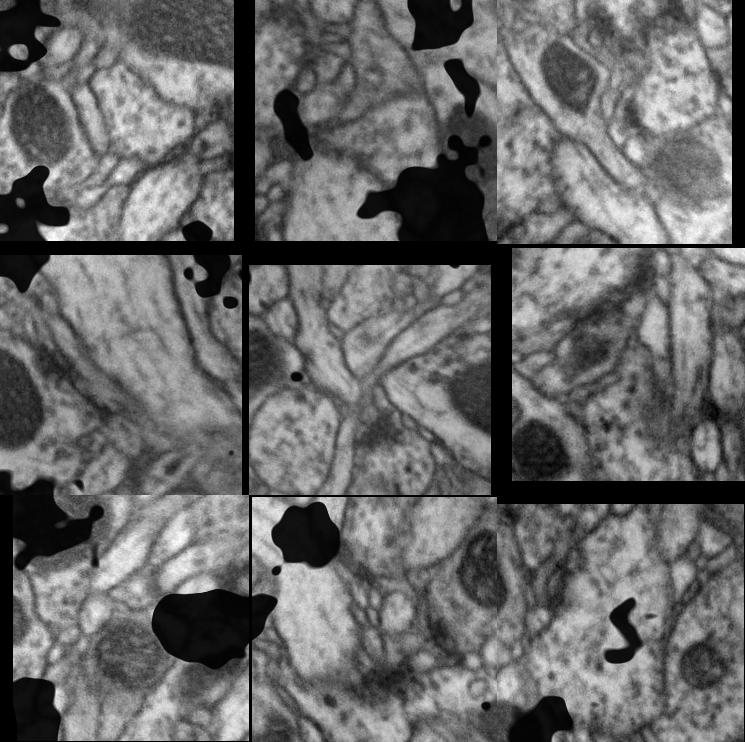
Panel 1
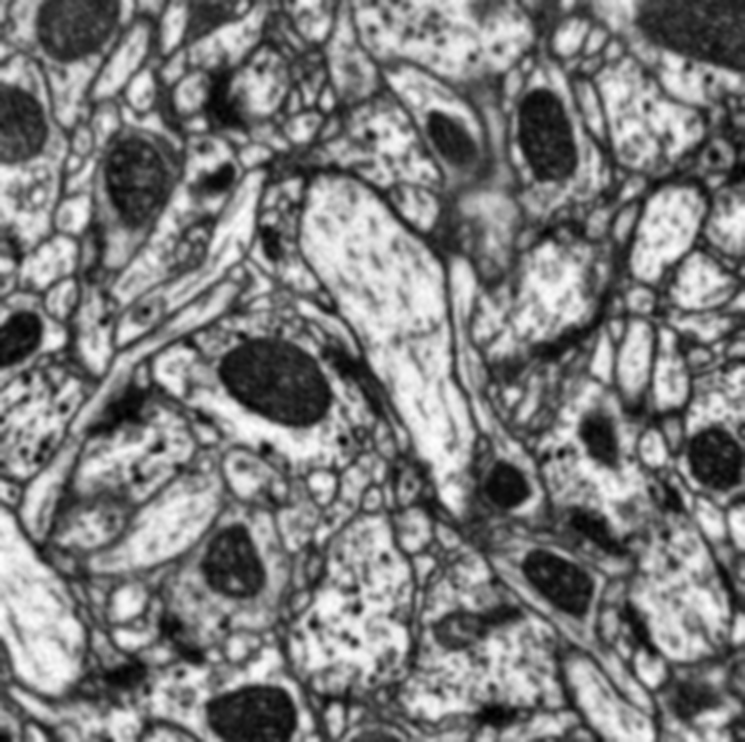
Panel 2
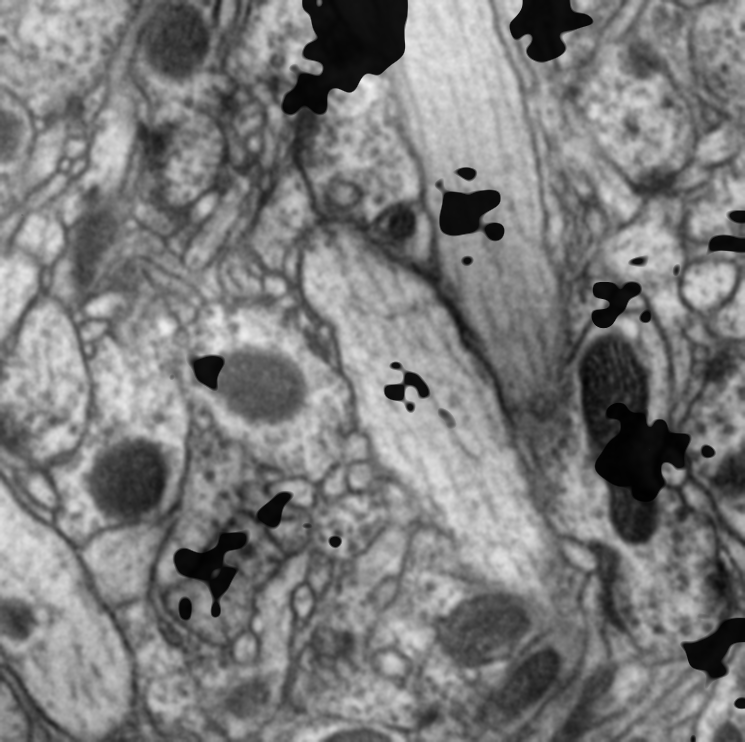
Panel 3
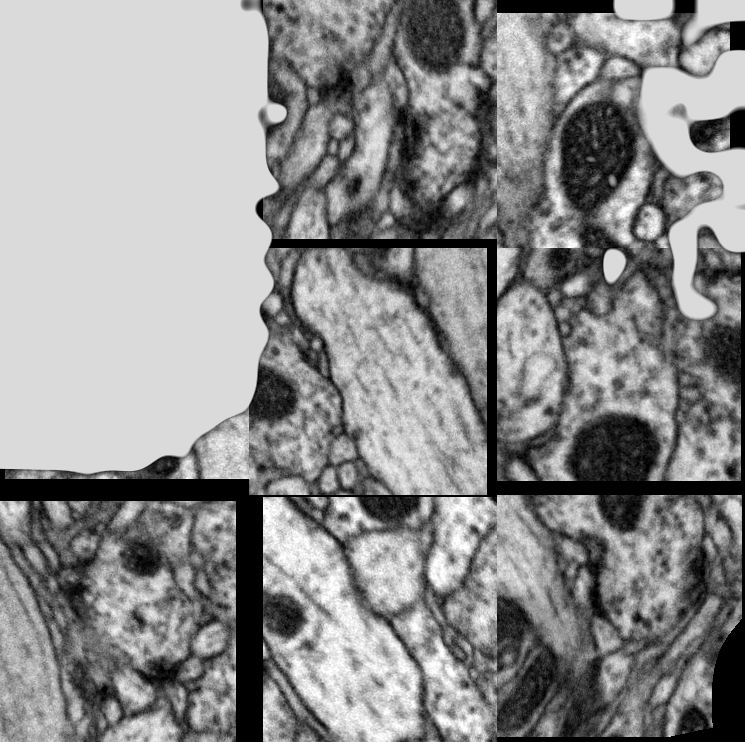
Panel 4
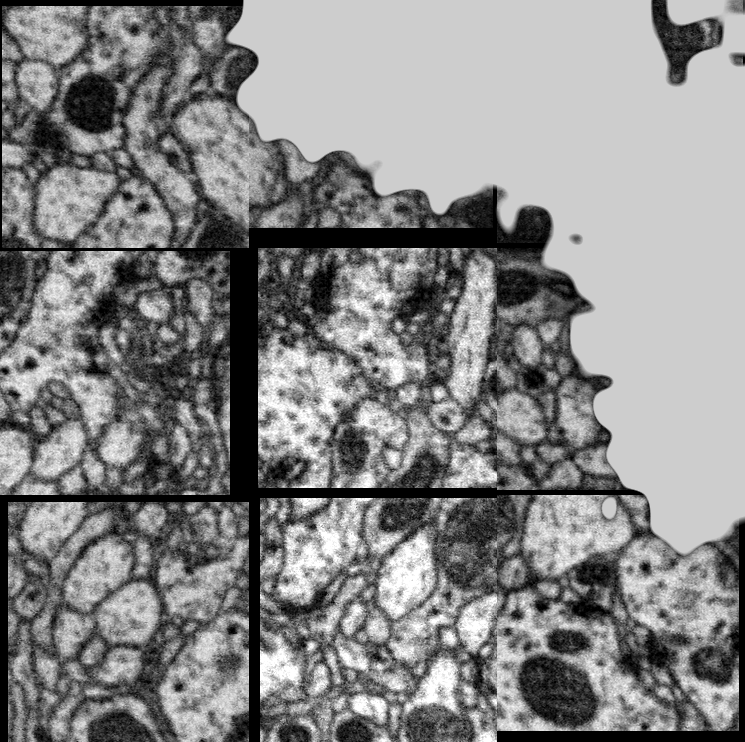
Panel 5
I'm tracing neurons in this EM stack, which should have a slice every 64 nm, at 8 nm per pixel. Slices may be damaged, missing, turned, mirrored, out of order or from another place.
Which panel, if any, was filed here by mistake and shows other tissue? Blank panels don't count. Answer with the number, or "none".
5

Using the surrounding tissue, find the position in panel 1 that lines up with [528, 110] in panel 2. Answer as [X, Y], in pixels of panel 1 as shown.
[21, 102]

